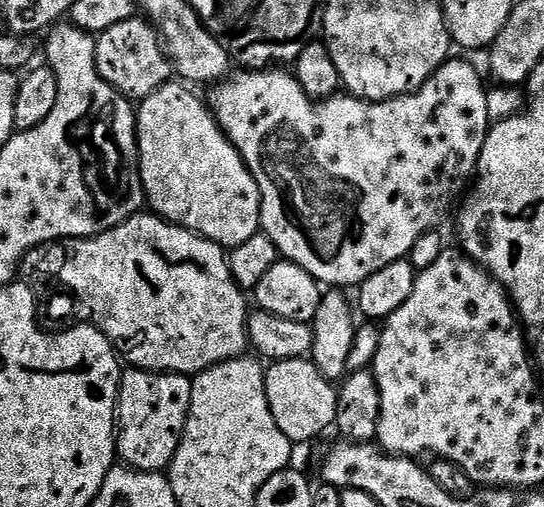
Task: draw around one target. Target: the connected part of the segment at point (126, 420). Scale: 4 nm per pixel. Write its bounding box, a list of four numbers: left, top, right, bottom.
[115,371,192,472]

